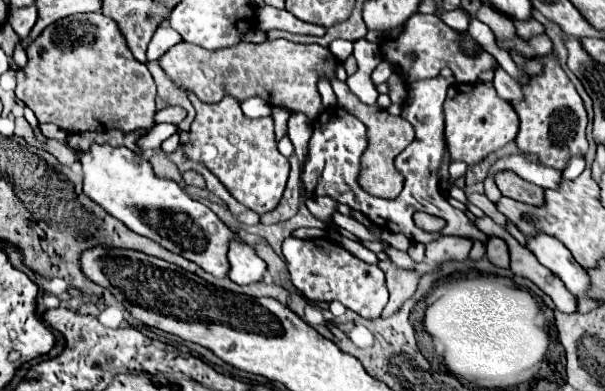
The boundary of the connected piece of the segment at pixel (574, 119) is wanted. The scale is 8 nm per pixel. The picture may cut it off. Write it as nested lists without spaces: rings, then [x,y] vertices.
[[[553,55],[543,57],[543,77],[529,77],[529,85],[523,85],[525,99],[515,105],[519,115],[519,133],[515,137],[517,147],[525,155],[535,155],[543,165],[553,169],[563,169],[571,155],[583,157],[587,151],[585,127],[587,127],[587,111],[573,83],[559,67]]]

